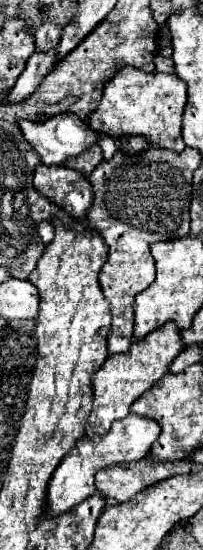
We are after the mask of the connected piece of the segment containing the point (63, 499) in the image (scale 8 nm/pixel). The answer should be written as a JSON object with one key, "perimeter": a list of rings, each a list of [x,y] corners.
{"perimeter":[[[128,414],[126,418],[116,420],[108,434],[96,436],[96,438],[82,438],[80,442],[76,442],[76,448],[62,458],[56,472],[52,474],[52,480],[48,484],[46,510],[44,510],[42,516],[50,518],[50,516],[58,516],[62,512],[68,512],[76,504],[80,504],[82,500],[96,494],[94,474],[100,468],[112,466],[112,464],[128,464],[128,462],[142,460],[148,454],[154,440],[158,438],[158,434],[160,434],[160,426],[156,426],[152,420],[138,416],[138,414]]]}

